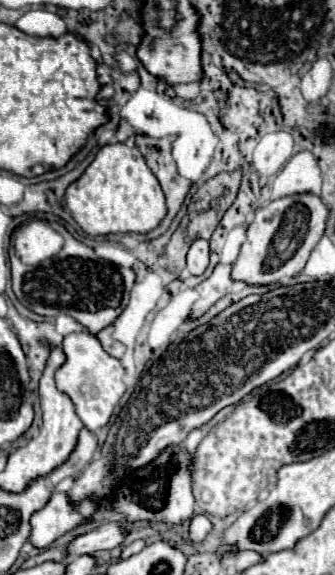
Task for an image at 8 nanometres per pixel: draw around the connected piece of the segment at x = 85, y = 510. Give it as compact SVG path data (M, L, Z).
M53 494L49 502L31 516L29 542L37 548L49 548L65 532L89 520L97 512L97 508L99 504L95 498L71 506L67 494Z

